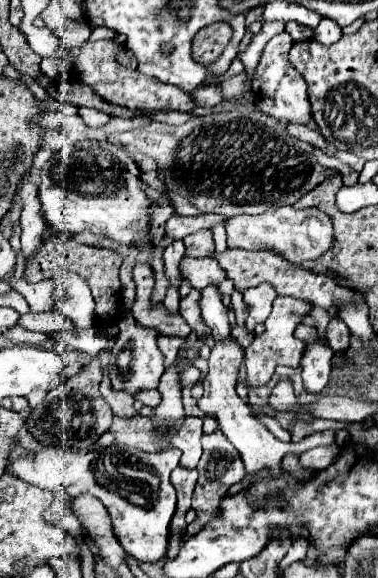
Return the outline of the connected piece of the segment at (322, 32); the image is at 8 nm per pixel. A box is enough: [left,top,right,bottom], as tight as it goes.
[313,18,341,44]

